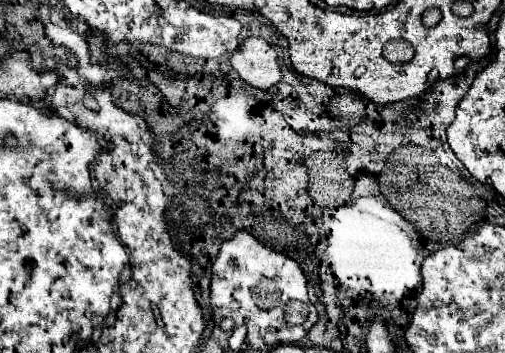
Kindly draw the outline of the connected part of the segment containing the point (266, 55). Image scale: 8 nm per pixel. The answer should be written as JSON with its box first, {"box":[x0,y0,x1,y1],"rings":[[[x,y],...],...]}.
{"box":[230,37,282,89],"rings":[[[248,37],[230,57],[232,67],[248,85],[256,89],[270,89],[282,79],[276,63],[276,51],[262,37]]]}

